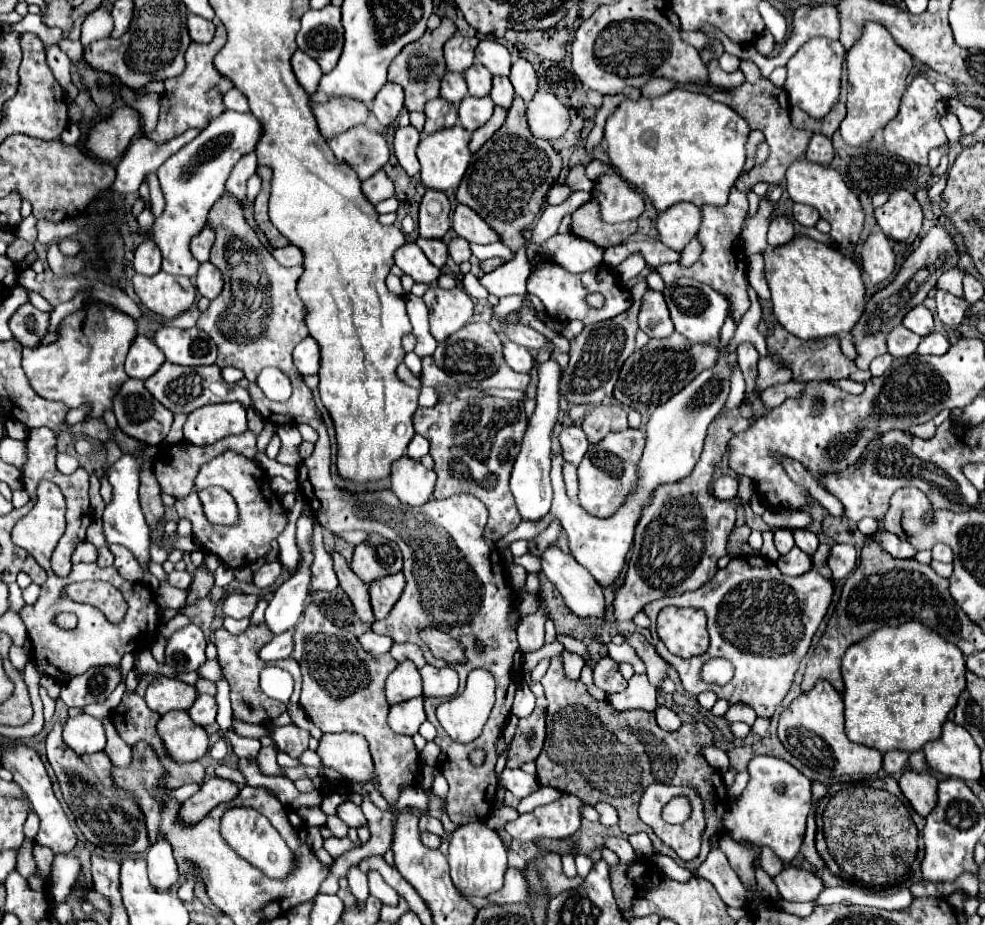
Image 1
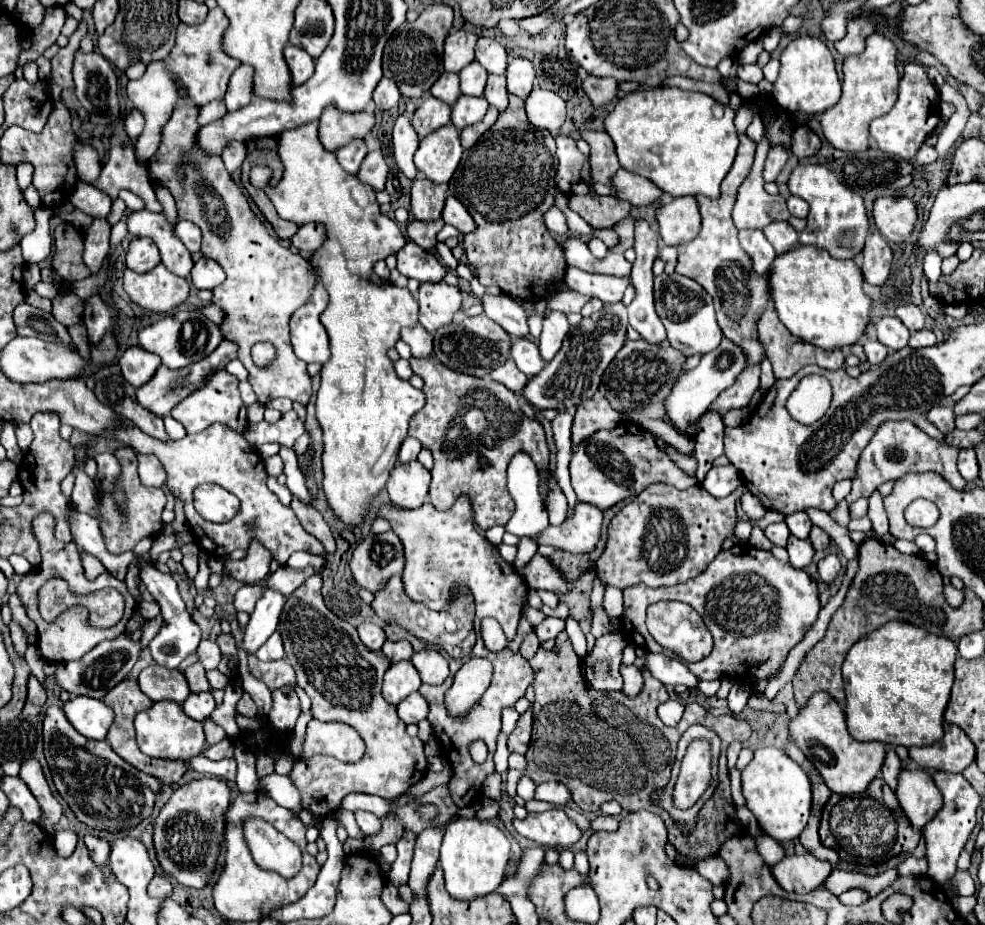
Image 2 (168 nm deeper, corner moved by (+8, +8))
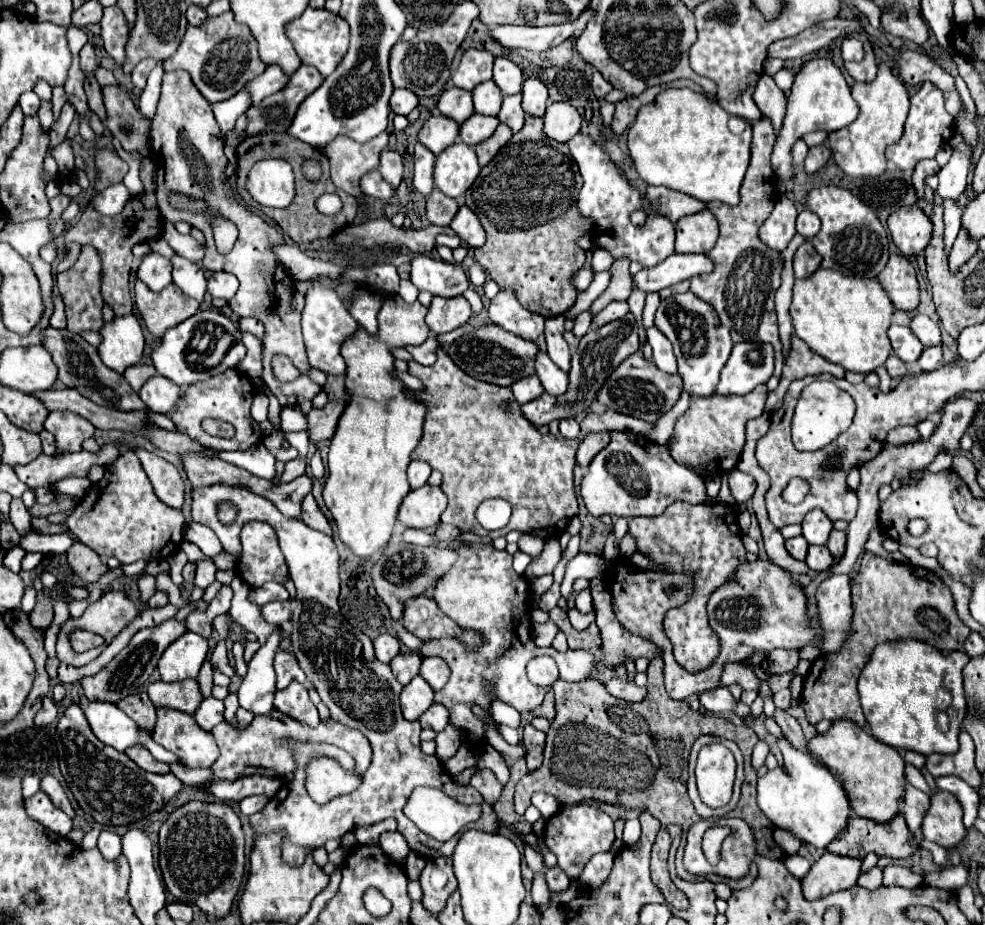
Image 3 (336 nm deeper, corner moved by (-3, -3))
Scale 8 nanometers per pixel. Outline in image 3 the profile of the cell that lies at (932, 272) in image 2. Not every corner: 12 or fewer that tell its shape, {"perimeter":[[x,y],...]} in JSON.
{"perimeter":[[944,201],[944,251],[960,231],[962,207]]}

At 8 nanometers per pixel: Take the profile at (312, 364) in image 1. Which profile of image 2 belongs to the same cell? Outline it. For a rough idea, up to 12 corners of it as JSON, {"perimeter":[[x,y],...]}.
{"perimeter":[[323,284],[293,312],[291,344],[303,362],[325,364],[329,336],[319,322]]}

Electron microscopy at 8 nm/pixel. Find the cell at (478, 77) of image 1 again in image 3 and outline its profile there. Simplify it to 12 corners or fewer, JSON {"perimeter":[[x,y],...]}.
{"perimeter":[[496,83],[472,89],[478,113],[498,115],[502,95]]}

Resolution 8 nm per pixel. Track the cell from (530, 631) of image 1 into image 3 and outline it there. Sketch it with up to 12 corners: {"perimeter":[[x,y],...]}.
{"perimeter":[[534,657],[528,663],[528,679],[550,687],[558,679],[552,657]]}

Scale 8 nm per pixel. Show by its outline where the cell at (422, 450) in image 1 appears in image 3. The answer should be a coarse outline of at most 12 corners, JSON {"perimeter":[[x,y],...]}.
{"perimeter":[[410,461],[410,487],[422,487],[430,477],[426,461]]}

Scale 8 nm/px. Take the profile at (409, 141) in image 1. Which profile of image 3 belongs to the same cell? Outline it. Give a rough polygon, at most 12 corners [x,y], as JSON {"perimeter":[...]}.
{"perimeter":[[414,147],[414,187],[428,195],[434,189],[434,153]]}

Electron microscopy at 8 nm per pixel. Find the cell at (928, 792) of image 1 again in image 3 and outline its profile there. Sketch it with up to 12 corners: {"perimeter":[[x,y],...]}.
{"perimeter":[[936,789],[922,837],[952,847],[966,835],[956,797]]}

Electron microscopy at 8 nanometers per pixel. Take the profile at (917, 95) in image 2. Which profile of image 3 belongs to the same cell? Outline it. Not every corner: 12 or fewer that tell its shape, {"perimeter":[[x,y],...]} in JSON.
{"perimeter":[[934,83],[910,97],[902,137],[886,159],[914,171],[952,137]]}

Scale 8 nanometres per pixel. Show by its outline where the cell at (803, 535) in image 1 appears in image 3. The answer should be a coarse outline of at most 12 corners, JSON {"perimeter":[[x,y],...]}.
{"perimeter":[[820,509],[802,521],[810,545],[826,545],[832,521]]}

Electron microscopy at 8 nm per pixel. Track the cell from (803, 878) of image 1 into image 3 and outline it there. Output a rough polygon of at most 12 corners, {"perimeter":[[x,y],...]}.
{"perimeter":[[826,851],[800,879],[816,901],[854,887],[860,859]]}

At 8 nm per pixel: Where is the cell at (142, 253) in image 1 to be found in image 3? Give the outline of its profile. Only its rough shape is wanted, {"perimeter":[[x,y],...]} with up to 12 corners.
{"perimeter":[[158,253],[144,255],[138,279],[152,291],[172,283],[172,263]]}

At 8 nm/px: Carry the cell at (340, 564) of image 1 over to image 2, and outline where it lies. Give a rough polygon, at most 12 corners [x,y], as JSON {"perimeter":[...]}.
{"perimeter":[[291,500],[291,510],[309,534],[333,554],[335,540],[315,506]]}

